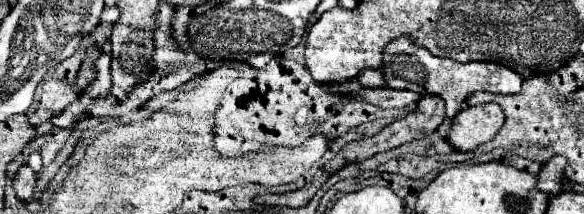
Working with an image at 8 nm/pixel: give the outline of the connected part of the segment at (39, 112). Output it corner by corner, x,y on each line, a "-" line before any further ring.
46,78
42,82
40,104
38,104
36,112
30,114
28,122
32,126
48,122
56,114
60,114
68,104
72,104
74,100
78,100
78,90
72,84
68,84
66,80
58,80
58,78

